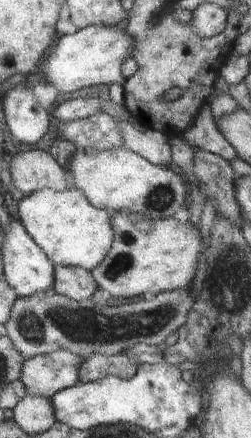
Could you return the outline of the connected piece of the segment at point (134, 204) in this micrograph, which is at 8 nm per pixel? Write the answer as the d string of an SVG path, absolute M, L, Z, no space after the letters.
M126 148L74 151L67 162L66 172L69 172L74 180L74 189L80 189L94 206L106 209L108 212L120 210L139 213L142 216L150 216L150 218L168 218L172 217L172 214L176 214L176 210L186 204L186 190L184 190L179 176L167 167L155 165L145 157Z

